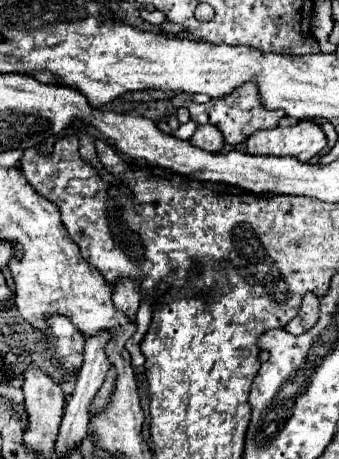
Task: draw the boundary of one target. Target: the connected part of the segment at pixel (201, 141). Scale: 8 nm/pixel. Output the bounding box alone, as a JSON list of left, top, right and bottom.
[190,126,224,152]

